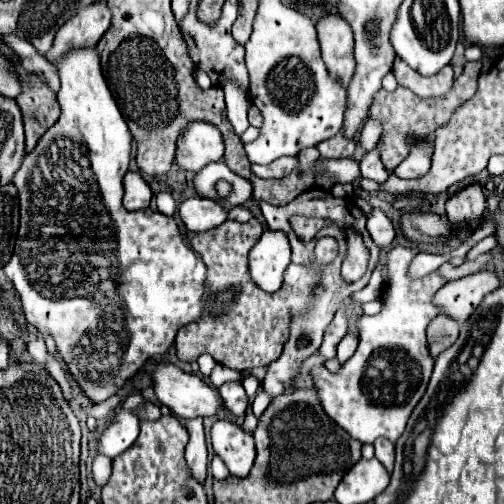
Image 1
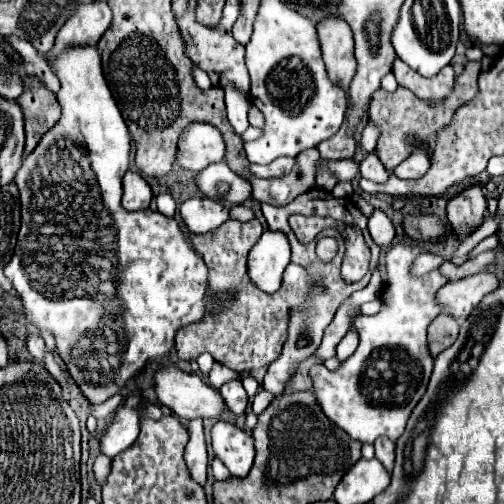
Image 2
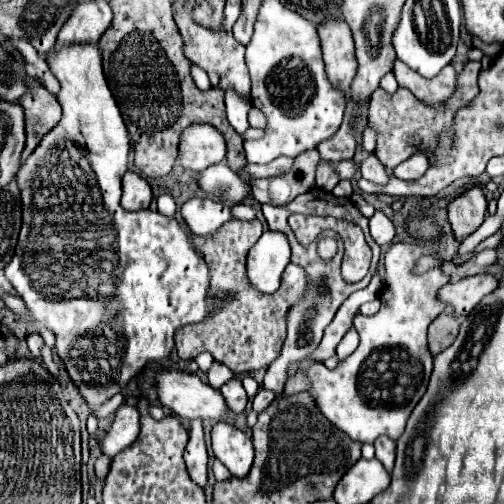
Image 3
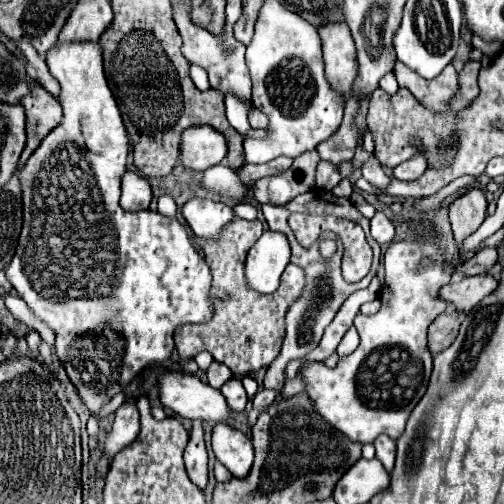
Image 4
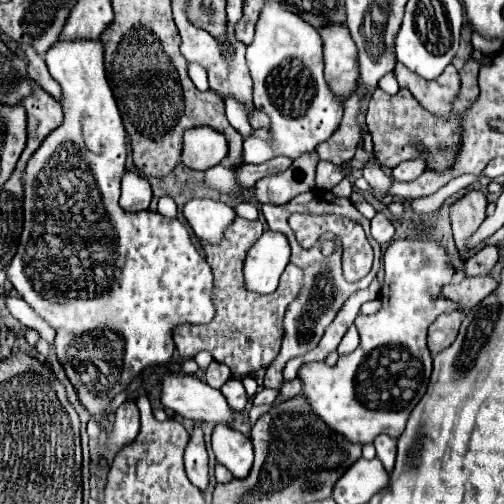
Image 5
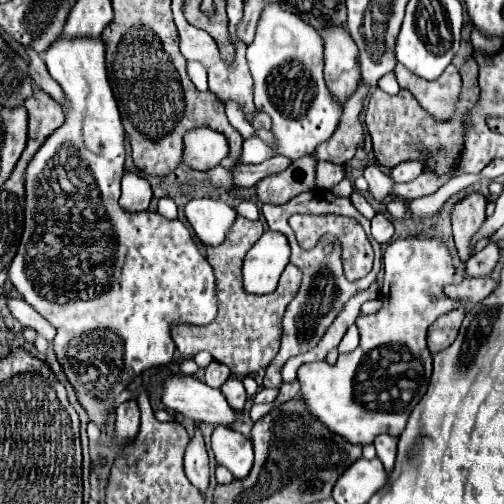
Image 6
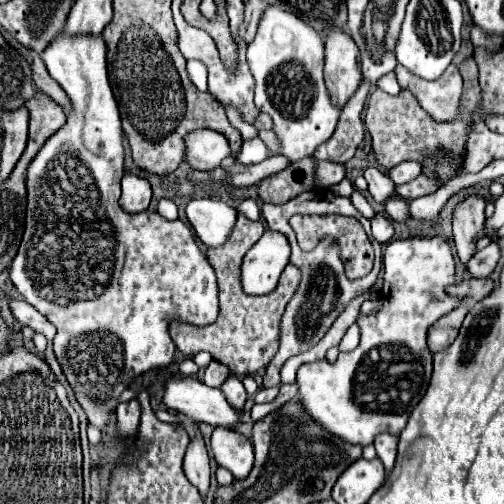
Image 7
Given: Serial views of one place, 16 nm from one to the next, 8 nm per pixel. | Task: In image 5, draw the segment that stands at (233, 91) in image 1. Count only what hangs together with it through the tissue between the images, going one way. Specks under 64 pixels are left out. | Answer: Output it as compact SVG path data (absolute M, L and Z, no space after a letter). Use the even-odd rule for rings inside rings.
M232 98L226 100L226 116L228 116L228 122L244 136L248 138L250 132L252 132L252 126L248 122L248 112L244 110L244 106Z

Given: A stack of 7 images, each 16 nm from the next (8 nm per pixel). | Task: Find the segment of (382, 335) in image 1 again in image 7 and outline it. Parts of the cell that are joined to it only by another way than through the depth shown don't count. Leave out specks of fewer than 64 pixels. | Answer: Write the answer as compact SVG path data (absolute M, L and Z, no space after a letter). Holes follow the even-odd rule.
M406 238L390 242L384 250L384 270L384 286L380 290L382 308L376 314L360 316L362 340L358 348L352 352L342 352L334 364L318 360L302 364L298 370L300 392L296 400L300 400L308 414L316 422L320 422L330 434L336 434L342 440L360 446L372 444L376 434L382 432L400 436L410 412L424 396L432 374L432 354L426 346L426 332L440 316L448 314L460 304L460 300L444 292L446 286L454 284L456 272L450 246L444 238Z

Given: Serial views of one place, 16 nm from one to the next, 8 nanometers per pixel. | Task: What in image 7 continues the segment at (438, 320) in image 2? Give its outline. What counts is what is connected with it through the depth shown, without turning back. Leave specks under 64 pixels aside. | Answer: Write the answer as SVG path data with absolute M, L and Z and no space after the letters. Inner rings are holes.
M460 304L456 310L448 312L440 320L436 320L436 324L432 324L432 328L428 330L428 348L432 354L448 348L456 340L466 312L468 312L468 306Z

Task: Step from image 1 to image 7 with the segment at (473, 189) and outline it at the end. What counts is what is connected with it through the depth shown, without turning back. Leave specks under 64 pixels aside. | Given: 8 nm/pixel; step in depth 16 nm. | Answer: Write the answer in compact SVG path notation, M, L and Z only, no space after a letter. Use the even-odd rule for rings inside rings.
M478 194L468 196L464 202L460 202L452 212L452 228L454 228L454 242L460 260L466 264L474 252L476 244L472 242L474 236L482 230L484 224L486 200Z

